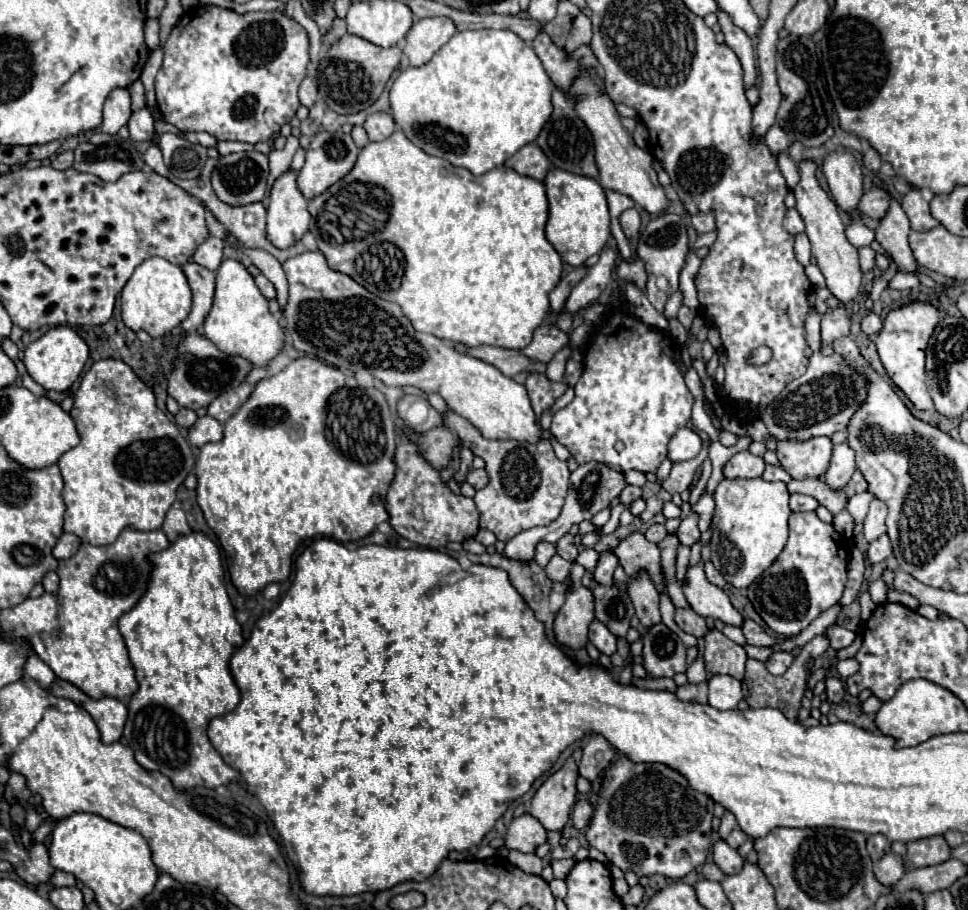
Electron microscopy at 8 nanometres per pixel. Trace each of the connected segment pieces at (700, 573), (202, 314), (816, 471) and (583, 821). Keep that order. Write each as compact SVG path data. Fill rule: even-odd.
M698 564L694 568L688 568L686 582L682 586L692 610L704 618L722 620L724 624L742 628L744 616L732 606L730 598L720 590L718 586L710 584L704 574L704 566Z
M184 264L182 266L186 278L188 278L188 284L192 288L192 310L190 310L190 316L182 322L182 332L184 334L190 334L190 332L196 332L198 326L204 324L208 312L210 312L210 306L212 306L212 300L214 300L214 282L216 282L216 274L198 266L198 264Z
M818 436L808 442L778 442L778 460L796 480L820 478L830 464L830 456L832 442L828 436Z
M578 800L574 804L574 810L572 810L572 822L574 822L574 828L576 830L582 830L594 816L594 806L588 802L588 800Z

